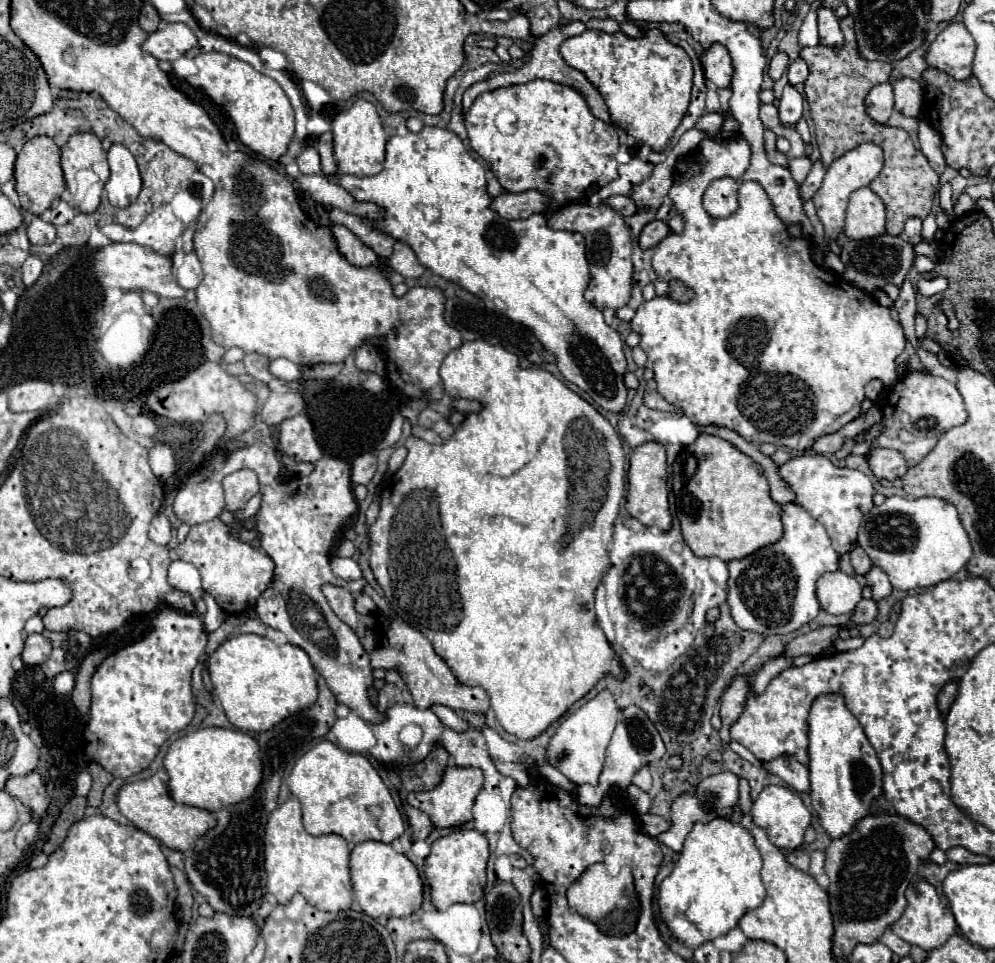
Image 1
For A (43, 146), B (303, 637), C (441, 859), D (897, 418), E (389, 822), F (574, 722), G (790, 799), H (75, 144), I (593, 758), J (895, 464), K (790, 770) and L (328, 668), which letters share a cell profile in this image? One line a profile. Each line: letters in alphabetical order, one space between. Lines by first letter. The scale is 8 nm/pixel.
A
B L
C
D
E
F I
G
H
J
K

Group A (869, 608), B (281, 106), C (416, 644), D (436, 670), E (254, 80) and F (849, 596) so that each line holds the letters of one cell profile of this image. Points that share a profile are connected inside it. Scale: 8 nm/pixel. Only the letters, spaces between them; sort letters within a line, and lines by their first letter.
A
B E
C D
F

